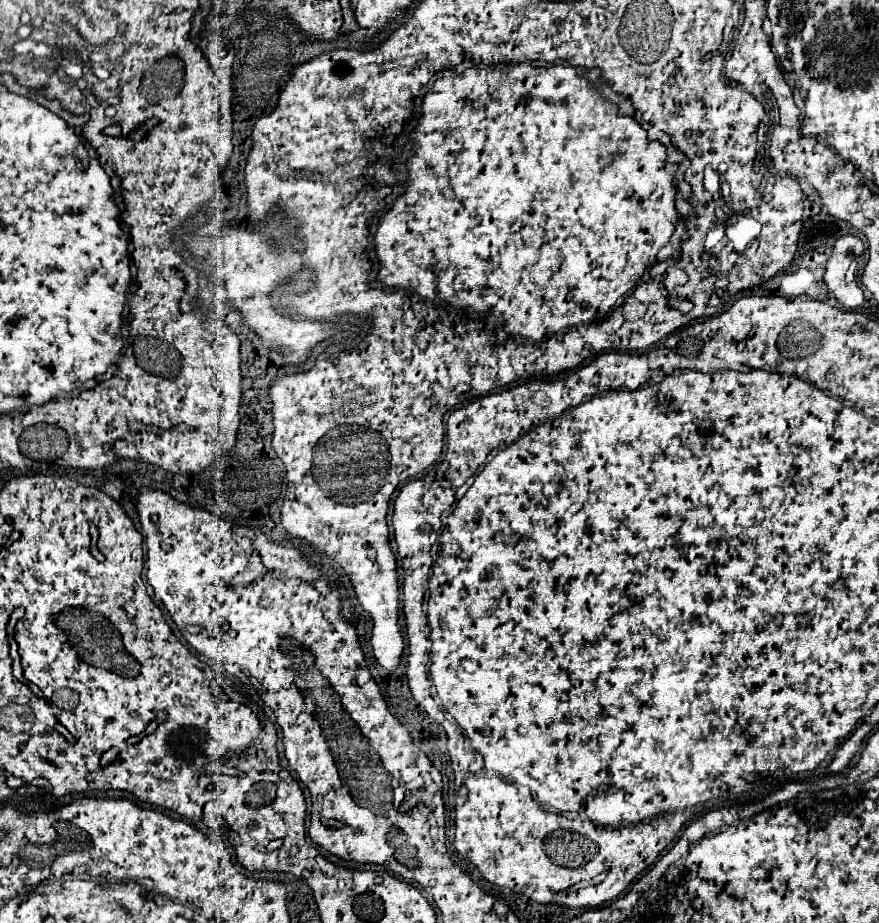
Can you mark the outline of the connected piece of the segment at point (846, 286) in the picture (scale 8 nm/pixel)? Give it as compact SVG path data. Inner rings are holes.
M841 236L833 246L831 258L827 260L823 280L845 308L855 308L863 302L863 290L853 274L855 262L863 250L863 242L857 236Z

